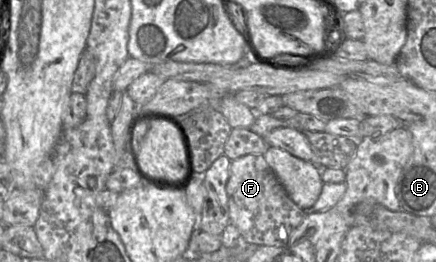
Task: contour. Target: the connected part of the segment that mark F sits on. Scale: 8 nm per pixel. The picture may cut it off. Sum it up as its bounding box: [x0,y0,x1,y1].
[226,154,306,244]

